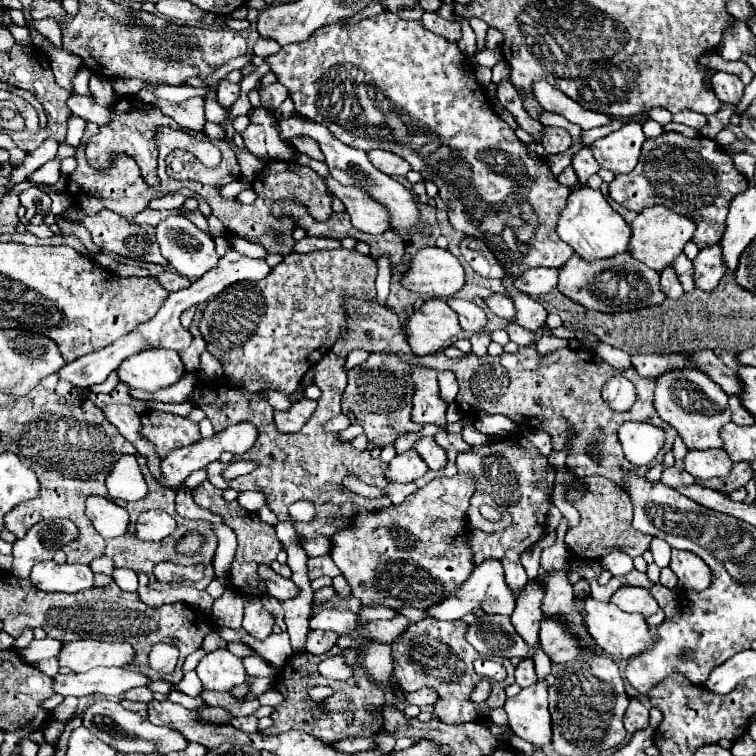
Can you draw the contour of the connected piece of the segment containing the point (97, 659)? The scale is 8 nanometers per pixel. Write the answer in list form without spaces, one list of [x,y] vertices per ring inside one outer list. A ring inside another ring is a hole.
[[[69,641],[61,643],[57,661],[59,667],[69,667],[73,673],[83,673],[93,667],[123,667],[133,661],[133,649],[129,643]]]

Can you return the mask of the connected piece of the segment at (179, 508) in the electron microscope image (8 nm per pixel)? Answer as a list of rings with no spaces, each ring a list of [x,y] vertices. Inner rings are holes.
[[[177,491],[177,499],[175,499],[175,511],[181,515],[181,517],[187,517],[187,519],[205,519],[205,521],[223,521],[219,515],[213,515],[211,511],[205,511],[201,507],[197,507],[193,503],[193,497],[189,491]]]

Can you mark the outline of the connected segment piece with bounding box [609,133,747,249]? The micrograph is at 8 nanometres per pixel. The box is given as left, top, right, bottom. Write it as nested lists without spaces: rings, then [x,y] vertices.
[[[663,133],[647,139],[641,149],[637,167],[627,175],[617,175],[609,183],[611,199],[629,211],[643,211],[649,205],[665,205],[679,215],[695,221],[695,237],[691,239],[699,249],[717,245],[725,231],[729,203],[745,191],[747,179],[735,169],[731,155],[727,155],[713,139],[685,137],[681,133]]]

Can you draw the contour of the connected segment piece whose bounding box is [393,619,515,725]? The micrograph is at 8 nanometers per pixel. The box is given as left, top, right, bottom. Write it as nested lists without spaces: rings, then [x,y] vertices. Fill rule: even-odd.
[[[425,619],[411,625],[393,645],[393,667],[395,679],[403,691],[413,691],[419,687],[435,687],[439,693],[435,707],[435,715],[449,725],[461,725],[467,721],[487,721],[489,711],[501,707],[505,703],[505,687],[513,683],[513,665],[507,667],[507,679],[501,683],[493,683],[493,693],[483,703],[471,703],[469,693],[475,689],[481,679],[473,671],[473,661],[481,659],[481,655],[465,641],[467,623],[463,621],[435,621]]]

